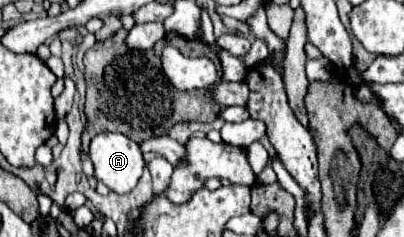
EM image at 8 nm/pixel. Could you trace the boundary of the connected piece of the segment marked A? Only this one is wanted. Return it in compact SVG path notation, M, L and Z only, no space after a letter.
M98 133L96 137L92 137L90 141L90 159L94 163L94 175L98 181L102 181L108 189L112 189L114 193L130 193L144 169L144 159L142 159L142 151L138 147L138 143L134 143L132 139L124 137L122 133Z

